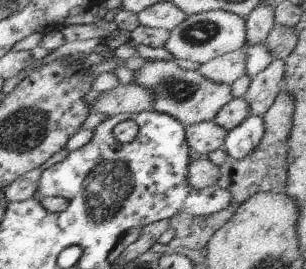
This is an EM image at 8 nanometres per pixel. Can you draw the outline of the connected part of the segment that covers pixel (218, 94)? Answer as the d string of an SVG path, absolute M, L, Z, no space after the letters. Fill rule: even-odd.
M175 58L169 61L148 61L148 64L137 70L136 78L131 83L151 88L154 93L152 109L175 118L185 128L202 121L213 122L217 112L234 98L231 85L206 80L196 71L185 71L176 64Z

